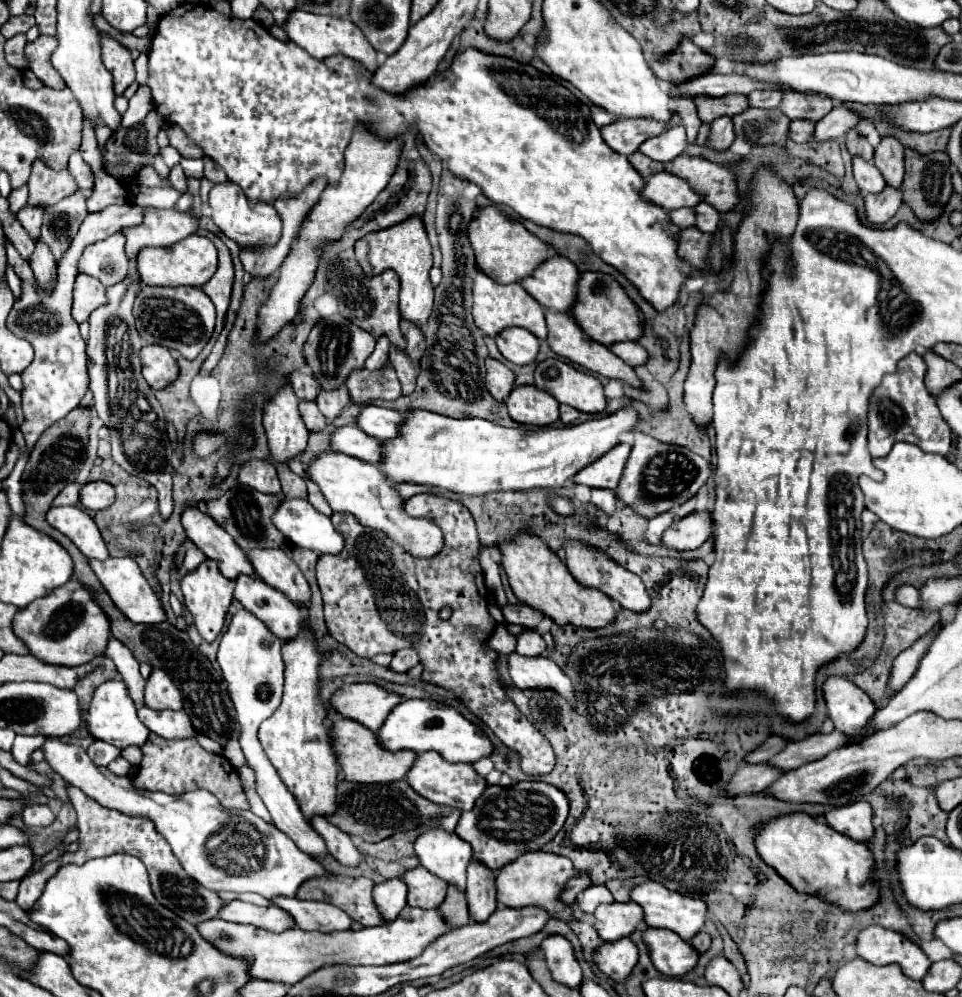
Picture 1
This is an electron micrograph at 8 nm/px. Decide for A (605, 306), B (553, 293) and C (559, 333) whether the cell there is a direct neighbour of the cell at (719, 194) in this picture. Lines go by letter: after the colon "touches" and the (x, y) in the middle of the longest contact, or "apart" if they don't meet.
A: apart
B: apart
C: apart

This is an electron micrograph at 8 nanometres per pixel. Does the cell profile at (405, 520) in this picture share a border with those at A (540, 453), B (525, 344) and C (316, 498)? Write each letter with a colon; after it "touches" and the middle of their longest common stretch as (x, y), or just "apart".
A: touches (385, 475)
B: apart
C: touches (319, 489)

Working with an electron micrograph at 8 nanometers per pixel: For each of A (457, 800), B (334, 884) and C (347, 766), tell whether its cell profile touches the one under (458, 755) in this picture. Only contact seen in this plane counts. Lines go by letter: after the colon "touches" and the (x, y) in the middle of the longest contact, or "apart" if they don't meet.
A: touches (444, 758)
B: apart
C: touches (393, 749)

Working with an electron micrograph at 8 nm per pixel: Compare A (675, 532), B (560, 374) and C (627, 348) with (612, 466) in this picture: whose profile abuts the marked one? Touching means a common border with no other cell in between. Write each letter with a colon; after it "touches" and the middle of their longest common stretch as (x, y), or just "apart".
A: apart
B: apart
C: apart

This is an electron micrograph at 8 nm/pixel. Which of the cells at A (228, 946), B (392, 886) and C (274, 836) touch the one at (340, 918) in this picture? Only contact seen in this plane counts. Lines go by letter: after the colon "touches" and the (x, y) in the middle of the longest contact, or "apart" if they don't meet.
A: touches (321, 931)
B: apart
C: touches (284, 896)

